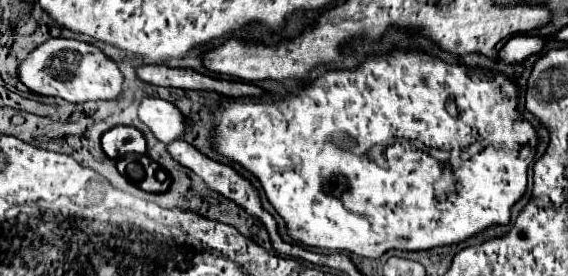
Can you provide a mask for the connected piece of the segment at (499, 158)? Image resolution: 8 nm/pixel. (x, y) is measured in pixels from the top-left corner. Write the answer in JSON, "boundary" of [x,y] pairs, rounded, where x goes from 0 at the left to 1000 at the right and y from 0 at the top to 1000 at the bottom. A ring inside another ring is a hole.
{"boundary":[[[701,185],[690,199],[655,207],[651,221],[644,221],[641,236],[634,236],[627,250],[581,257],[570,279],[563,279],[560,293],[553,293],[546,315],[528,330],[521,351],[504,351],[500,366],[486,366],[486,373],[444,373],[444,366],[391,373],[387,395],[380,402],[380,547],[401,576],[423,591],[430,612],[437,612],[440,627],[447,627],[458,649],[472,728],[496,779],[504,830],[507,830],[507,851],[514,851],[518,866],[525,866],[546,895],[563,895],[563,902],[581,902],[581,909],[609,909],[609,917],[623,917],[634,931],[662,938],[687,902],[739,909],[739,902],[761,902],[761,895],[775,895],[775,888],[810,880],[810,873],[824,866],[827,851],[838,851],[870,808],[891,815],[898,801],[898,750],[926,692],[930,598],[937,591],[940,533],[947,518],[947,496],[944,496],[937,453],[912,417],[908,380],[912,380],[908,308],[891,279],[877,279],[877,293],[866,293],[866,301],[863,293],[835,293],[820,272],[820,243],[785,236],[778,221],[754,207],[750,192],[708,192],[708,185]],[[792,344],[803,359],[806,409],[810,409],[806,431],[799,431],[785,395],[785,366]],[[845,496],[856,511],[856,533],[849,533],[838,562],[817,576],[810,562],[810,547],[817,533],[824,533],[827,518],[845,511]],[[683,511],[687,511],[687,525],[673,554],[683,605],[669,605],[662,583],[651,576],[648,547],[651,547],[651,533],[669,525],[669,518],[683,518]],[[725,511],[743,511],[746,525],[768,533],[768,540],[792,540],[792,554],[796,554],[796,569],[792,569],[792,663],[775,663],[771,641],[782,634],[782,598],[768,576],[761,576],[761,591],[768,598],[768,634],[743,634],[743,612],[732,612],[732,554],[746,562],[746,547],[736,547],[725,525]]]}

